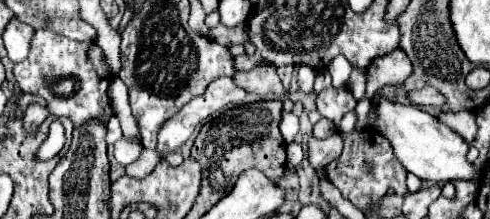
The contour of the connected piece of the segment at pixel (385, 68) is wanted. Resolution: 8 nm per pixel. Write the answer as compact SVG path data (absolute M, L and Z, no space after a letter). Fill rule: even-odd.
M400 49L374 59L366 69L366 97L372 99L374 93L384 85L402 83L410 73L412 63L408 63L408 57Z

